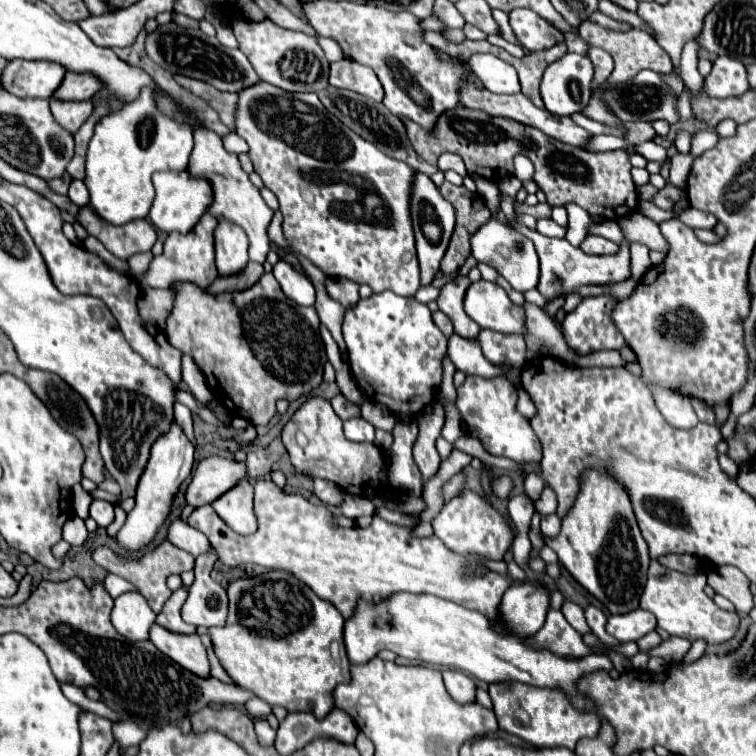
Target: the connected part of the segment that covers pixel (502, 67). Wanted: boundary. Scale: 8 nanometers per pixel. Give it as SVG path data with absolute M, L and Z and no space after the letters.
M472 54L468 64L490 92L496 92L496 94L520 92L516 68L512 68L512 64L500 60L498 56L494 56L494 54Z

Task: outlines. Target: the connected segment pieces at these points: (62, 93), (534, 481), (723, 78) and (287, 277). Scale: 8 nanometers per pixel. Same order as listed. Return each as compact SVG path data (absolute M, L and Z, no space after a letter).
M68 72L58 86L58 90L52 94L52 98L58 100L90 100L102 84L92 74L74 74Z
M533 472L527 475L527 477L524 479L524 490L525 493L529 496L529 498L534 502L536 501L543 489L544 489L545 482L543 481L541 477L540 472Z
M726 56L716 58L716 62L712 64L712 72L706 76L704 83L706 96L712 98L730 98L736 94L744 94L750 88L744 64Z
M278 260L274 264L272 274L280 282L280 286L288 298L296 300L296 304L302 304L302 306L314 306L316 292L314 292L314 286L308 278L294 272L284 260Z

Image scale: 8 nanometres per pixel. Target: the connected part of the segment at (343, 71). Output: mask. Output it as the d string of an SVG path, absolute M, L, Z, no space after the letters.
M348 58L330 64L330 84L336 88L354 90L376 102L384 98L382 84L378 76L372 72L372 68L364 64L356 64L354 60L348 60Z

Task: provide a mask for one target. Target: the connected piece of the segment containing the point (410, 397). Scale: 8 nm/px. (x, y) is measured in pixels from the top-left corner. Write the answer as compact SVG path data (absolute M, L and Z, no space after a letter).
M394 292L372 294L346 310L342 332L350 370L372 402L386 404L394 414L418 414L432 402L434 390L442 382L446 336L434 324L426 304L414 296L396 296Z

